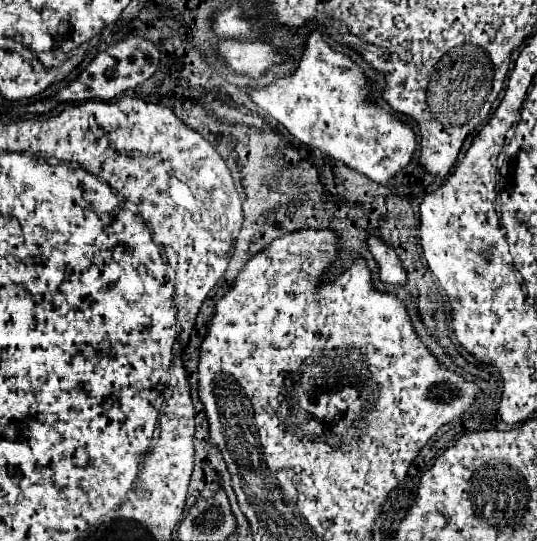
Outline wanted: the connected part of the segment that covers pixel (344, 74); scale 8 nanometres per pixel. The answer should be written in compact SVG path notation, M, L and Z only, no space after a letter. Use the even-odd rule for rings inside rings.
M313 31L297 71L277 79L271 87L251 89L251 99L301 143L321 149L347 167L385 185L397 171L407 167L417 139L409 125L369 103L369 91L369 79L363 77L361 69L347 55L331 49L319 31Z

